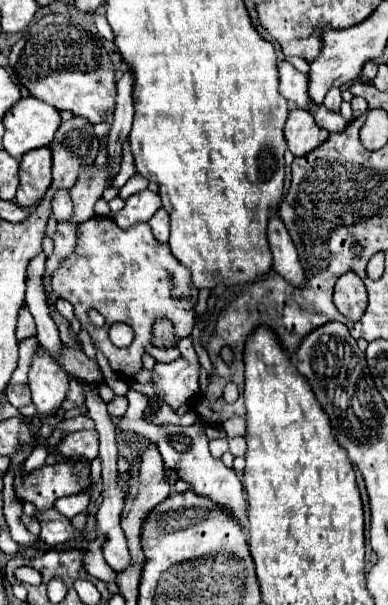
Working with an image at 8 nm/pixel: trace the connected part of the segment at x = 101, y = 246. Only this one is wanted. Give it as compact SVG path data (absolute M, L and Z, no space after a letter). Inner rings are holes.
M92 217L84 223L80 223L80 233L76 233L76 249L66 257L64 265L52 273L52 293L56 297L64 297L74 305L74 315L80 319L82 327L88 329L96 349L100 349L106 359L110 361L110 367L120 377L130 377L142 369L142 355L144 347L150 345L152 337L152 325L158 317L168 317L176 327L176 337L188 337L192 333L192 319L194 319L194 307L198 301L198 291L194 289L194 283L190 281L190 273L176 257L172 255L170 247L166 243L160 243L154 239L152 229L148 223L132 225L132 229L120 229L112 217ZM96 309L104 319L124 319L126 325L134 329L134 341L126 349L118 349L112 345L108 337L108 329L114 321L110 321L104 327L94 327L88 319L88 311Z

